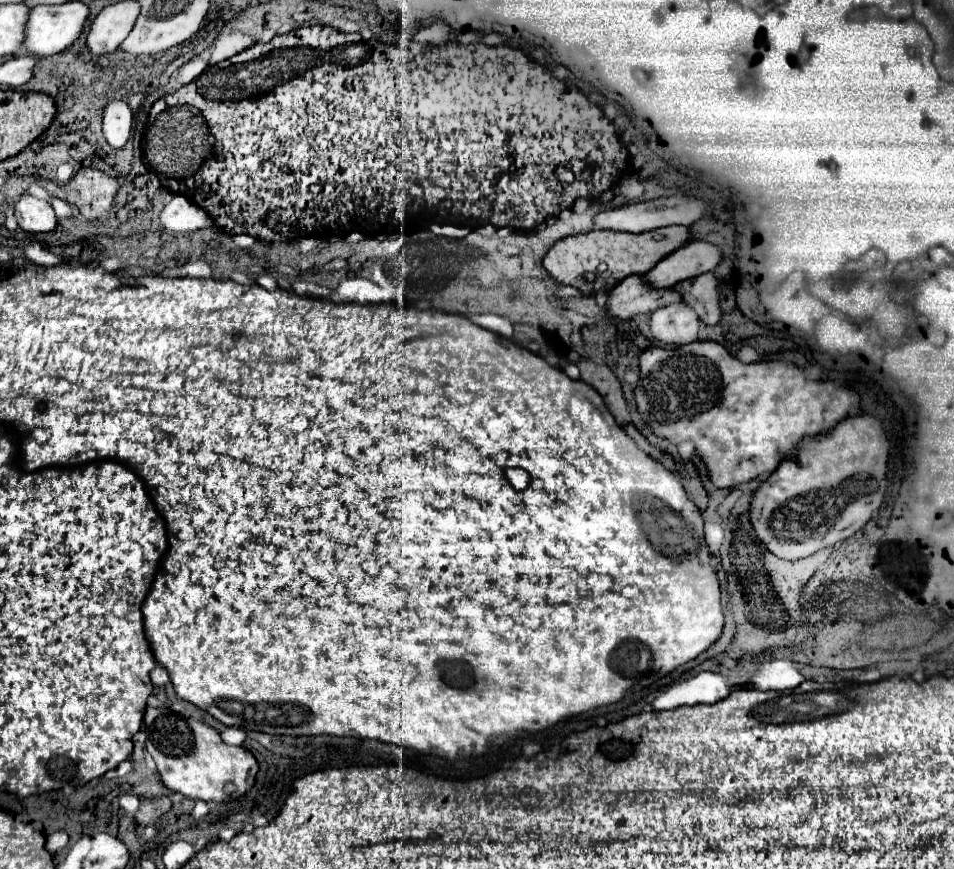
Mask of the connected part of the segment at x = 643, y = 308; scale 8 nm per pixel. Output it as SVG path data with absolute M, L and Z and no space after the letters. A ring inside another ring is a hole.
M632 274L624 278L612 292L608 300L608 312L618 318L632 318L634 314L652 312L660 306L678 302L680 294L672 288L654 288L644 276Z

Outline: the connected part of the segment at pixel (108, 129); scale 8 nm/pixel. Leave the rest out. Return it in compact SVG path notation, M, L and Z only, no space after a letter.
M114 100L104 108L104 138L114 150L120 150L126 146L130 132L132 132L132 120L134 114L122 100Z

